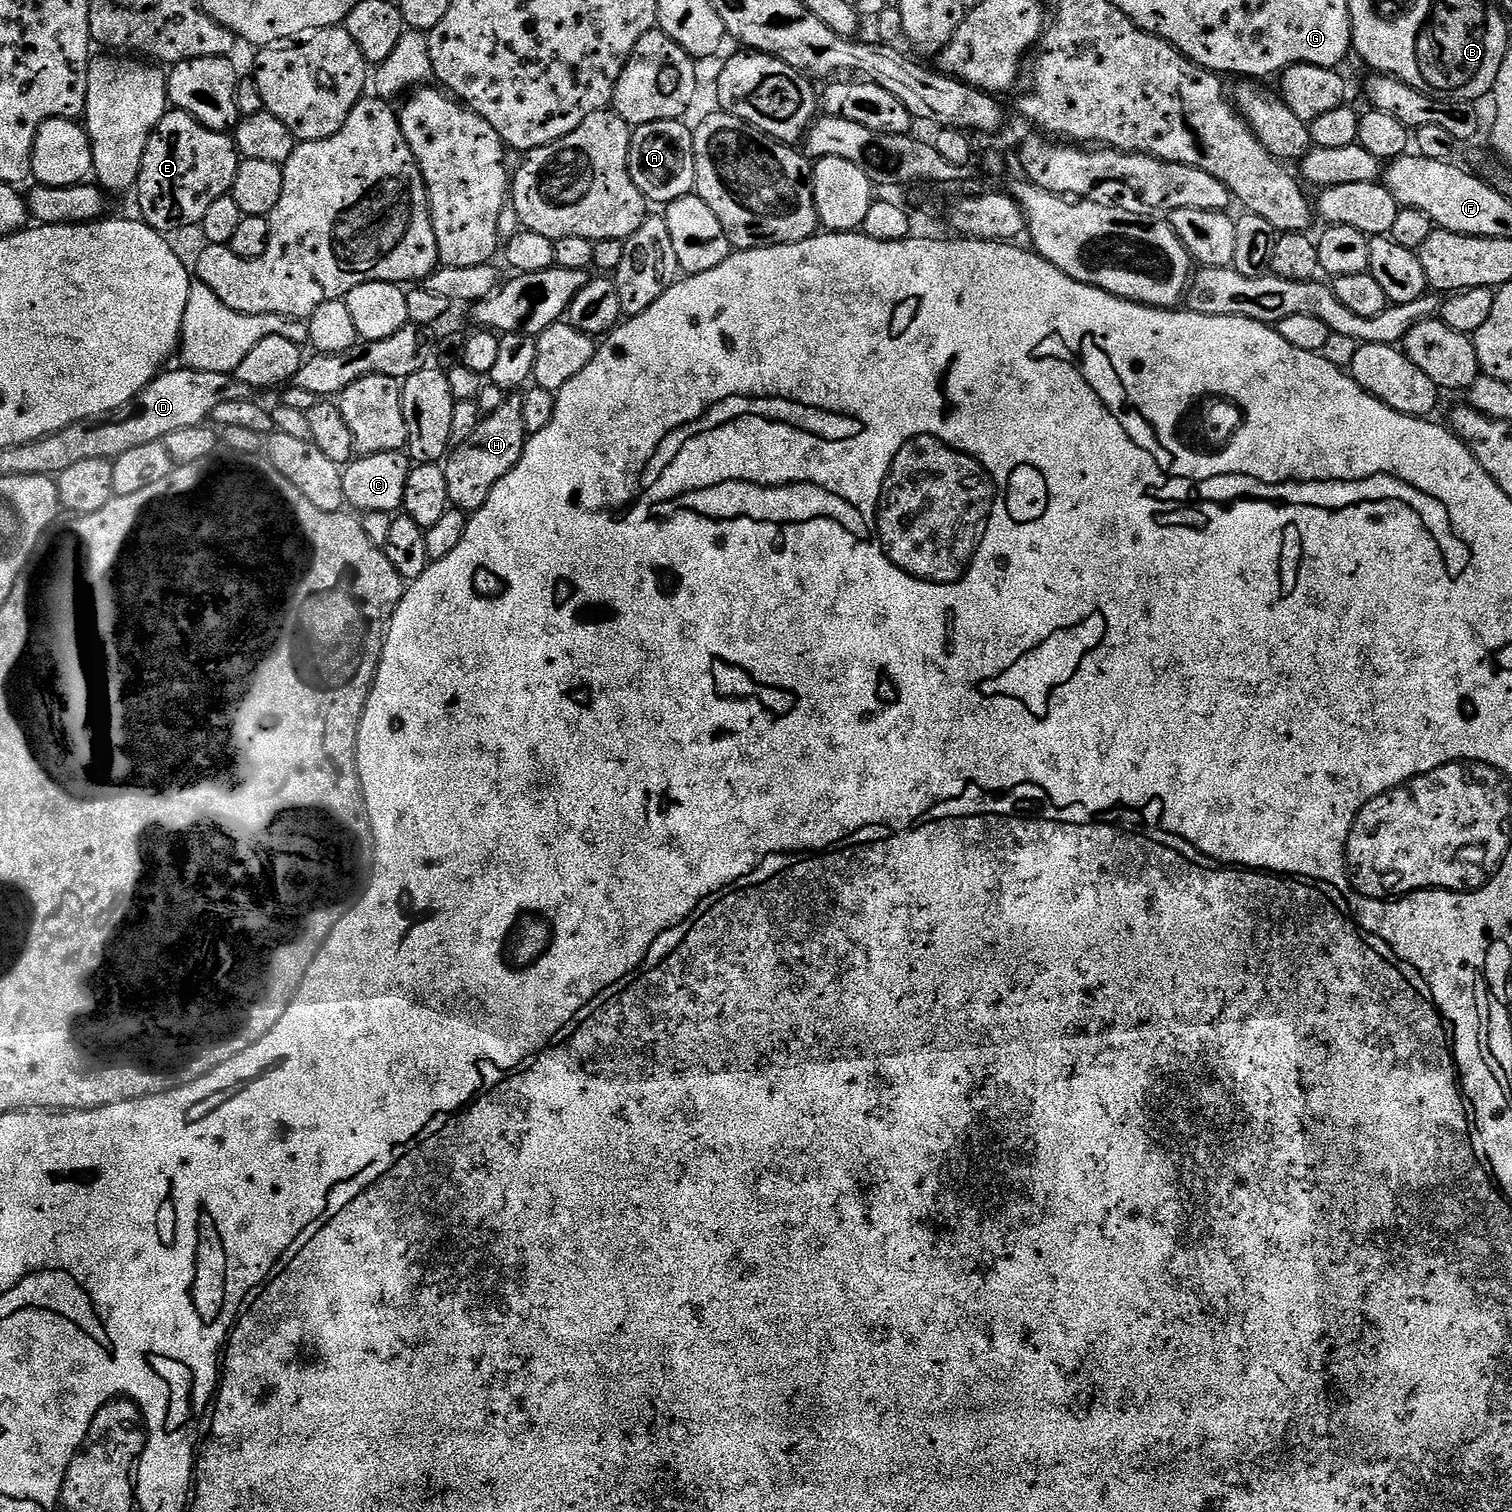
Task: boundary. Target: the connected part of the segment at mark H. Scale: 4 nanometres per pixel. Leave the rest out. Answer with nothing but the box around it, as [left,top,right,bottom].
[443,395,529,514]

